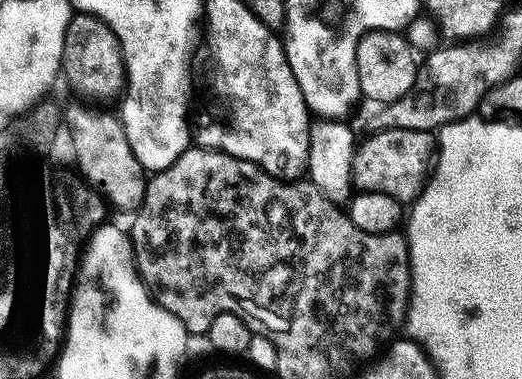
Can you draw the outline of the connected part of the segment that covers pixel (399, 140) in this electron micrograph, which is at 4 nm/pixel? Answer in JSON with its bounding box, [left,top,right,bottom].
[351,129,437,205]

